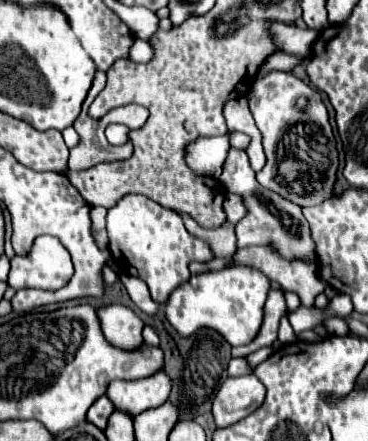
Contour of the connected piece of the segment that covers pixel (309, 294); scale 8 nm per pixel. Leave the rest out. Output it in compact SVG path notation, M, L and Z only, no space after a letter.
M246 247L238 249L234 257L230 259L228 267L252 267L270 281L276 281L284 287L284 291L292 291L300 297L300 303L304 307L312 307L316 295L324 293L326 283L318 277L318 267L308 265L304 261L284 261L278 259L268 247Z

